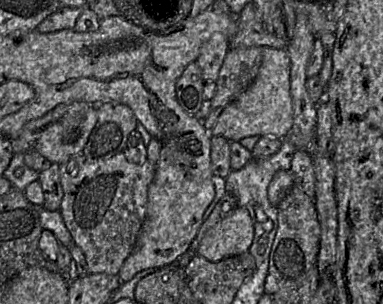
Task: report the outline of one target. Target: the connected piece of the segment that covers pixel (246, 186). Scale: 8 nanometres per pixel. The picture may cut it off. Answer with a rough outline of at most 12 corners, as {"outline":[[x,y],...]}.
{"outline":[[285,141],[275,155],[252,160],[227,176],[241,207],[256,203],[277,227],[269,185],[290,169],[297,150]]}

